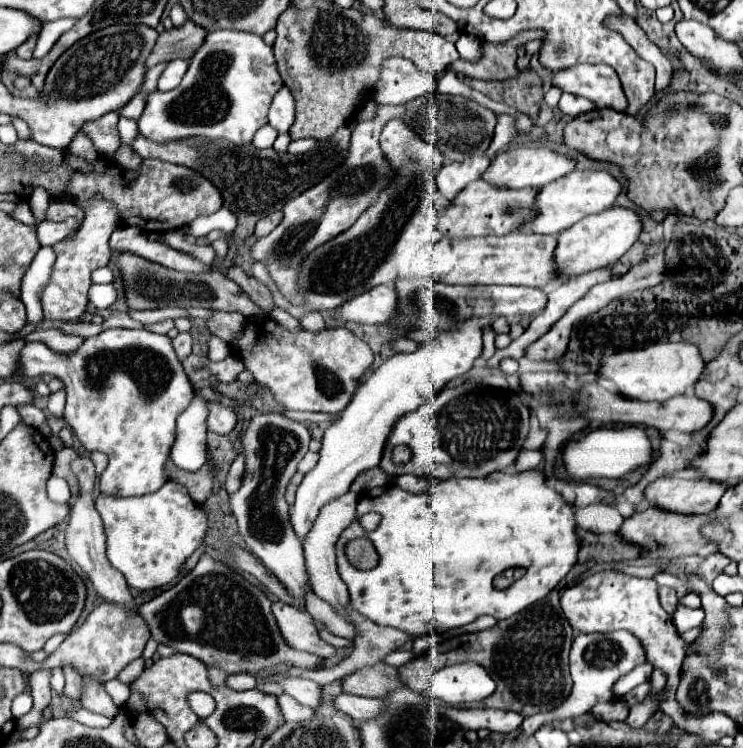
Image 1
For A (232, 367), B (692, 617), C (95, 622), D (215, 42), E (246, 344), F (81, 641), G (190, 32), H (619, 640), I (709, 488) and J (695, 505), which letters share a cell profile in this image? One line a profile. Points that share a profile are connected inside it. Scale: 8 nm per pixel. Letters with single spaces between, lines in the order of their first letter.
A
B
C F
D
E
G
H
I J

